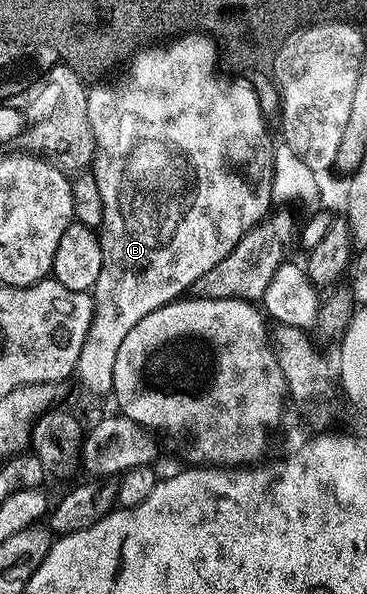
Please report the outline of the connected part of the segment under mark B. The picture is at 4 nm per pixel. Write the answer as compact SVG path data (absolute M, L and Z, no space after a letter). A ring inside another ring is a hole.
M182 34L179 40L171 42L167 48L147 47L139 51L129 61L130 69L126 72L123 80L115 84L102 84L99 88L91 87L86 93L88 98L88 120L92 126L94 135L94 163L92 174L96 178L96 186L100 186L100 200L104 202L104 218L100 232L102 242L102 269L100 278L95 282L92 295L96 305L94 310L94 324L90 327L90 333L82 344L82 354L78 359L76 369L77 379L82 379L83 384L90 392L102 396L114 391L114 371L120 346L132 328L142 318L148 318L156 310L160 310L165 304L179 299L183 294L189 293L194 287L196 278L208 274L216 262L220 262L248 234L256 225L265 220L271 211L270 204L273 196L273 160L275 145L270 144L272 132L266 127L266 122L261 116L260 104L251 86L245 82L239 82L229 75L217 72L220 68L218 47L210 36L206 34Z

